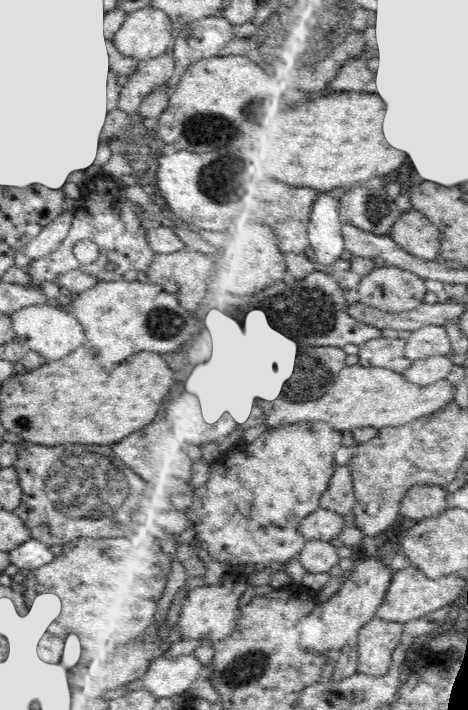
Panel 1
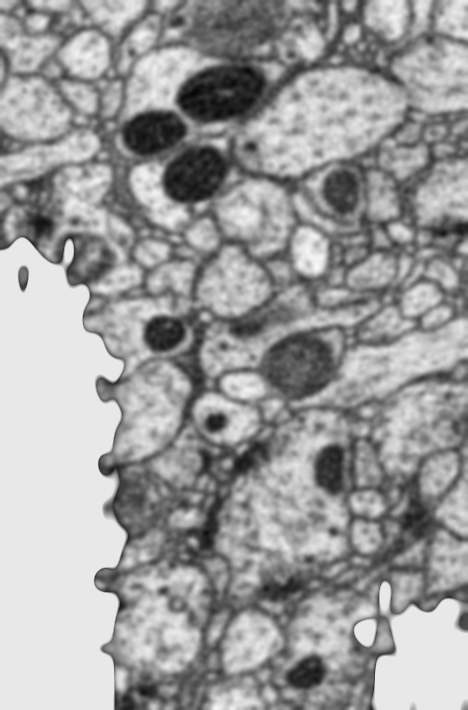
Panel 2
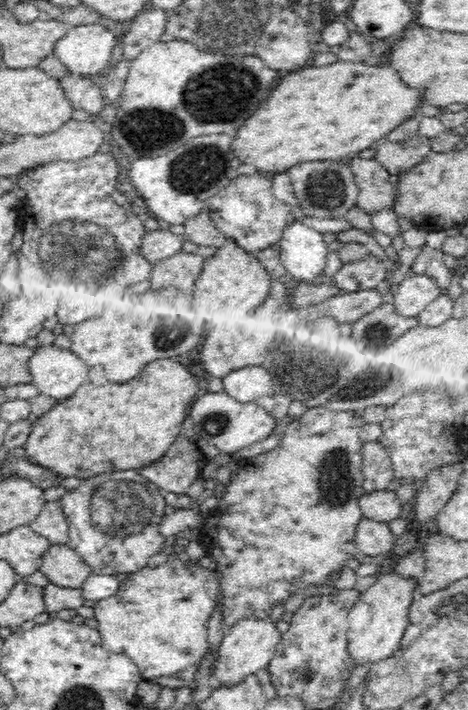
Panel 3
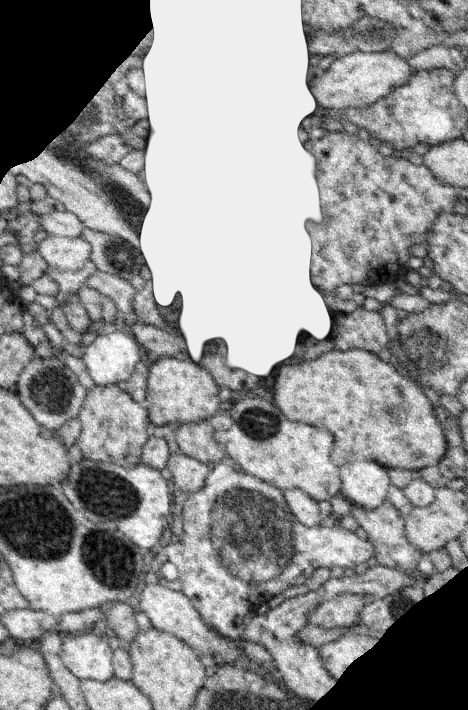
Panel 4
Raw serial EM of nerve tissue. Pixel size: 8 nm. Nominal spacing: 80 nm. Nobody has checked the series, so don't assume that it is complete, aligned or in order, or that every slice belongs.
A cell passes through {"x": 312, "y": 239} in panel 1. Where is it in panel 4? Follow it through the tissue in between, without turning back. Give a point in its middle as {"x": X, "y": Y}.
{"x": 112, "y": 357}

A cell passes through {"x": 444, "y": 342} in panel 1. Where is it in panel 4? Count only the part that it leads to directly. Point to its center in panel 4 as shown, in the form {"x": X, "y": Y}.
{"x": 60, "y": 251}

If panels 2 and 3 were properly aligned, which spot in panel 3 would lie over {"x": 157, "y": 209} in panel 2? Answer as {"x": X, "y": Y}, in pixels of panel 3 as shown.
{"x": 157, "y": 205}

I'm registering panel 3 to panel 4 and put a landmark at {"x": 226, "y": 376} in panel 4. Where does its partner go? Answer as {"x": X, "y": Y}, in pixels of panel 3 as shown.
{"x": 230, "y": 334}

